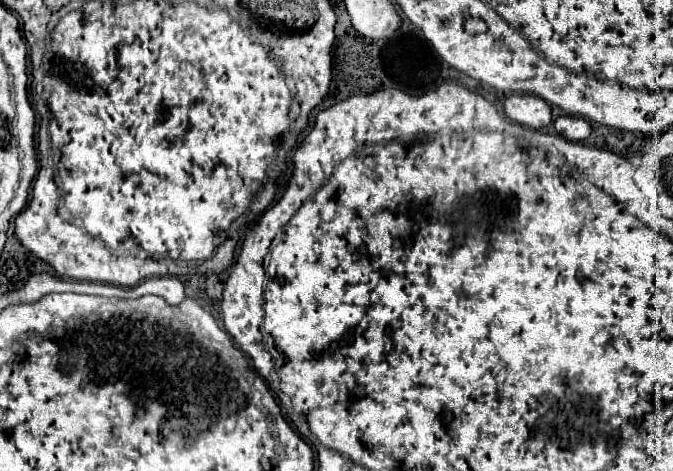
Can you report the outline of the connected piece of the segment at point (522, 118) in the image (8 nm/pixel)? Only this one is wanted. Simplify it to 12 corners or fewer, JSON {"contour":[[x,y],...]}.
{"contour":[[532,94],[504,100],[510,120],[544,128],[552,122],[550,106]]}

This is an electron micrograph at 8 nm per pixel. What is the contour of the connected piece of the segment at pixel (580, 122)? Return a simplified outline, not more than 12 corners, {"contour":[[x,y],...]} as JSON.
{"contour":[[558,116],[554,130],[566,140],[586,140],[590,124],[578,116]]}

